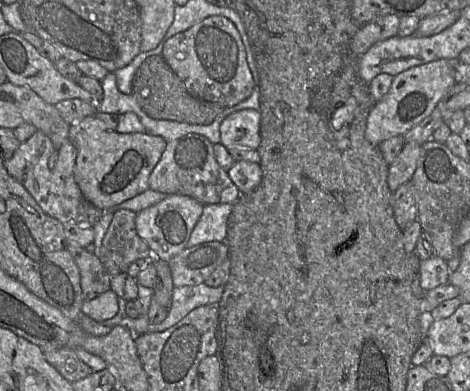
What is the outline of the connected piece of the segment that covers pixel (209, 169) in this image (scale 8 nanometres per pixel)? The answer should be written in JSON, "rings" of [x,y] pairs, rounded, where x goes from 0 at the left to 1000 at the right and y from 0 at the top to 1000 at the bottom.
{"rings":[[[404,340],[357,363],[338,414],[319,445],[317,481],[351,499],[404,501],[432,524],[498,522],[513,501],[513,491],[485,442],[464,419],[453,373],[455,368],[436,348],[419,340]]]}

